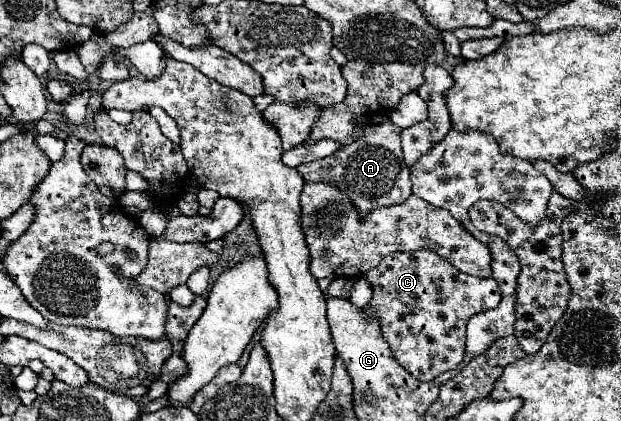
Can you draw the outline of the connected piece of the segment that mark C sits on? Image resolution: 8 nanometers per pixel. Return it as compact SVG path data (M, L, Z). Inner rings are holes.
M429 248L417 250L415 254L391 254L365 276L373 284L373 298L367 304L367 312L381 318L381 332L387 338L395 358L399 358L399 364L417 380L435 380L441 372L455 370L465 354L467 320L479 312L495 308L501 302L501 292L493 278L467 276Z

